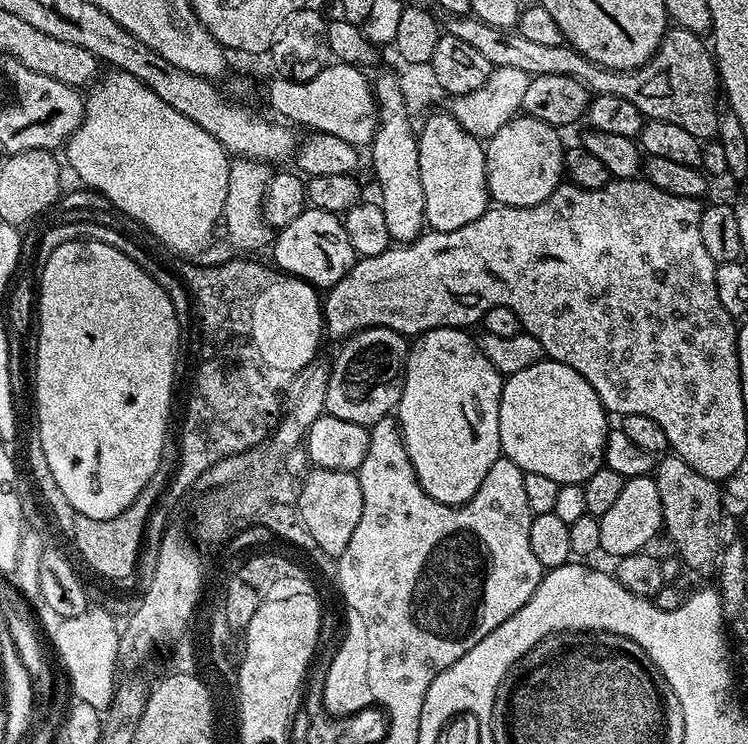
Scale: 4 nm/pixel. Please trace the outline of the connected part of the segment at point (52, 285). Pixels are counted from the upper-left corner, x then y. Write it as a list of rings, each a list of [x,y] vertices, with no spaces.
[[[77,238],[55,248],[43,261],[44,269],[40,272],[40,280],[38,279],[38,299],[40,301],[38,327],[36,330],[38,334],[38,346],[36,347],[36,412],[38,434],[41,435],[42,451],[46,456],[46,465],[50,468],[50,474],[53,475],[58,490],[62,490],[62,493],[65,494],[66,502],[70,502],[73,510],[86,518],[114,518],[114,514],[122,514],[122,510],[126,510],[126,506],[130,506],[130,502],[134,502],[134,498],[138,498],[138,494],[142,494],[142,486],[146,486],[146,482],[150,482],[150,478],[154,478],[154,470],[158,470],[158,466],[165,459],[164,439],[168,436],[168,411],[172,408],[172,383],[176,380],[176,351],[180,348],[182,326],[178,322],[176,311],[164,287],[149,272],[142,270],[142,266],[138,266],[138,262],[134,262],[131,256],[122,254],[122,250],[118,250],[114,246],[106,246],[99,238],[92,238],[92,240],[84,239]]]

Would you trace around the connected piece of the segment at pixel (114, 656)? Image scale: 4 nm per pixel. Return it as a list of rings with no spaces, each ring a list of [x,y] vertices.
[[[89,607],[77,617],[59,618],[48,634],[46,632],[47,639],[52,639],[52,644],[60,655],[60,664],[68,675],[68,684],[72,687],[73,697],[94,706],[94,710],[101,714],[111,709],[112,699],[115,698],[118,687],[116,660],[121,659],[121,654],[120,641],[115,635],[114,623],[94,607]]]

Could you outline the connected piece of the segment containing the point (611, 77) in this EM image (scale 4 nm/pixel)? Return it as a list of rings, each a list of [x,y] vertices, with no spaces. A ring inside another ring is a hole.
[[[471,14],[466,16],[448,16],[444,22],[444,30],[447,35],[461,38],[462,42],[469,43],[474,50],[485,55],[486,60],[493,67],[517,67],[518,70],[526,70],[529,78],[541,76],[542,74],[566,74],[566,78],[574,78],[578,82],[582,82],[582,86],[586,86],[589,93],[598,96],[602,94],[618,94],[622,98],[634,102],[634,106],[638,106],[638,110],[645,118],[661,120],[662,122],[674,122],[674,126],[682,126],[682,130],[687,130],[689,134],[694,134],[702,142],[711,141],[717,135],[722,112],[716,109],[716,92],[718,96],[722,85],[718,79],[716,61],[709,45],[705,41],[704,45],[700,41],[703,39],[697,33],[685,28],[669,27],[655,54],[641,68],[633,68],[631,72],[619,72],[613,68],[603,68],[601,64],[596,64],[582,53],[569,48],[567,43],[562,43],[558,46],[536,44],[533,41],[522,38],[517,31],[492,27]]]

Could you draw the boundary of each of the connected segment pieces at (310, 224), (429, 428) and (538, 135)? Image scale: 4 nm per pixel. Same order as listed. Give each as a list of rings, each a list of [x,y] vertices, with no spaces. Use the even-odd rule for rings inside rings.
[[[311,206],[305,207],[294,222],[275,233],[271,252],[279,271],[320,290],[330,289],[337,284],[358,259],[354,246],[350,246],[350,238],[346,238],[343,219],[335,212],[323,212]]]
[[[435,328],[411,341],[408,350],[408,365],[404,371],[402,398],[397,402],[394,413],[394,419],[400,425],[400,437],[404,439],[406,454],[414,466],[416,481],[420,483],[422,490],[426,490],[426,494],[430,494],[430,498],[443,504],[464,504],[470,498],[474,498],[478,486],[482,486],[482,478],[486,478],[486,474],[490,474],[494,462],[501,459],[502,456],[500,435],[498,434],[498,410],[500,409],[500,395],[504,389],[504,380],[500,371],[490,362],[490,358],[486,358],[486,354],[482,354],[479,343],[475,339],[471,340],[468,335],[469,333],[462,328]]]
[[[517,114],[498,134],[487,137],[486,182],[488,195],[497,205],[538,206],[555,188],[560,187],[565,175],[564,154],[566,144],[560,141],[561,133],[538,118]],[[561,176],[561,177],[560,177]]]

